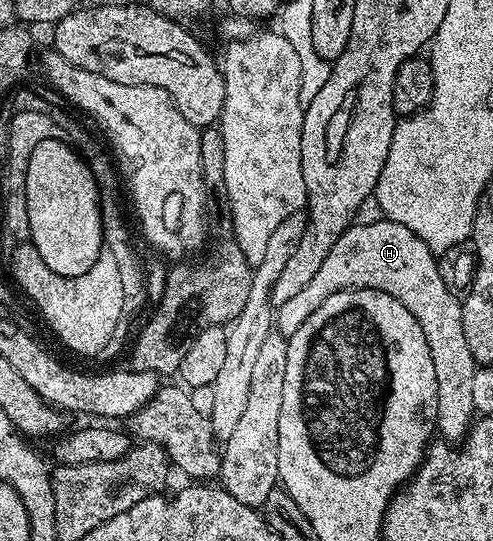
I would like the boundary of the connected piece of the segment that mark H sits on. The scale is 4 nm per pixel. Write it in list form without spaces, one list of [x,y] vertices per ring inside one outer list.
[[[386,218],[378,219],[372,224],[362,224],[362,222],[352,224],[345,230],[345,234],[341,234],[341,238],[337,238],[337,242],[333,242],[333,250],[329,250],[325,262],[321,262],[316,276],[306,286],[301,286],[301,290],[297,290],[297,294],[293,294],[293,298],[278,305],[273,316],[274,331],[288,338],[297,334],[297,330],[301,330],[305,318],[309,318],[309,314],[313,314],[313,310],[317,310],[317,306],[321,306],[321,302],[325,302],[325,298],[338,292],[346,292],[349,288],[372,288],[397,298],[401,302],[401,306],[405,306],[405,310],[409,310],[409,314],[413,314],[413,318],[417,318],[417,322],[429,342],[429,354],[433,354],[433,371],[437,374],[435,427],[438,435],[443,435],[440,437],[447,442],[462,442],[467,439],[467,433],[470,432],[471,425],[477,416],[473,406],[473,374],[477,365],[469,350],[469,342],[465,342],[463,305],[460,297],[456,293],[450,292],[445,286],[445,282],[441,282],[439,261],[430,246],[421,242],[421,238],[417,238],[417,234],[413,234],[413,230]]]

